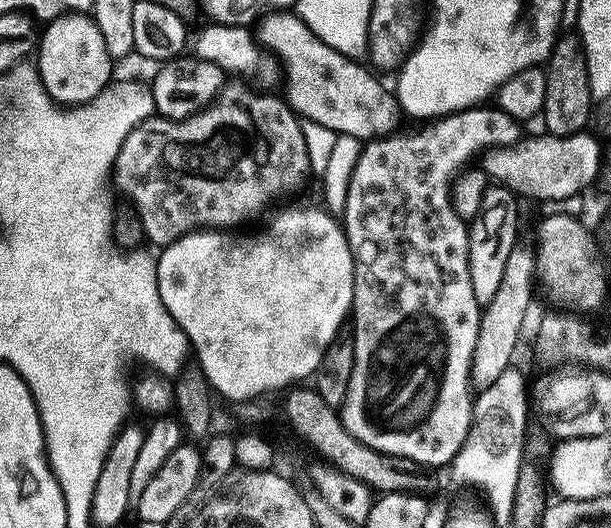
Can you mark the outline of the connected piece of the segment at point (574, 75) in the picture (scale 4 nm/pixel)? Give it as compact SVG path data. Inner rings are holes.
M559 35L555 39L554 49L550 51L550 58L544 71L546 74L546 101L540 113L540 120L546 123L545 131L551 136L579 135L585 129L582 127L592 120L590 75L581 35Z

